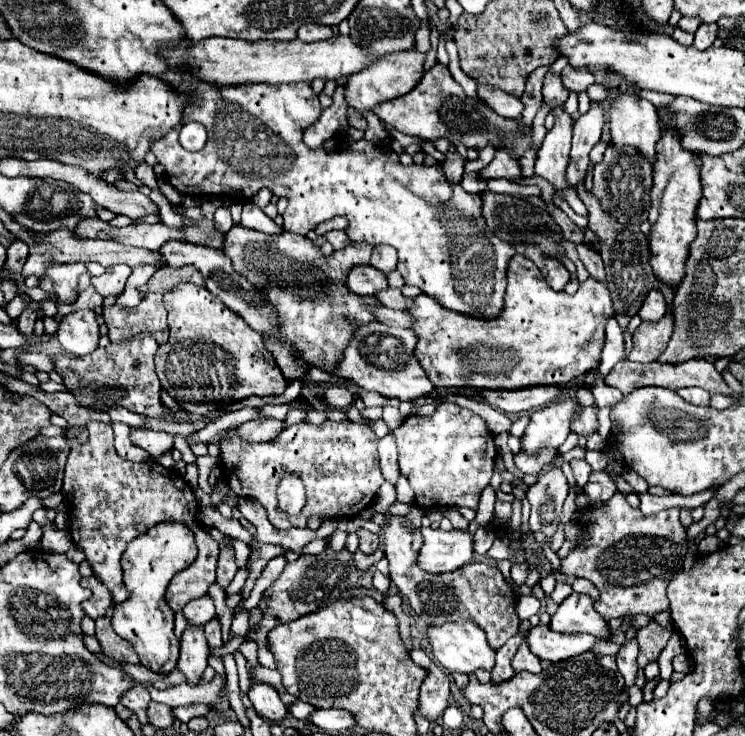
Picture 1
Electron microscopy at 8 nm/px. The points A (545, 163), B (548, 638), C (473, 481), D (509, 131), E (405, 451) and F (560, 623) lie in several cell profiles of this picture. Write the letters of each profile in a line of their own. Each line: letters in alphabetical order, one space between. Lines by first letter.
A
B
C E
D
F

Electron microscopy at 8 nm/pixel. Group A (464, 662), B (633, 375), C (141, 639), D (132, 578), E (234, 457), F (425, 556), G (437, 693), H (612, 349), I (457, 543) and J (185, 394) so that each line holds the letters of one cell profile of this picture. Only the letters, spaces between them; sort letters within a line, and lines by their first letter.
A
B
C D
E
F I
G
H
J

